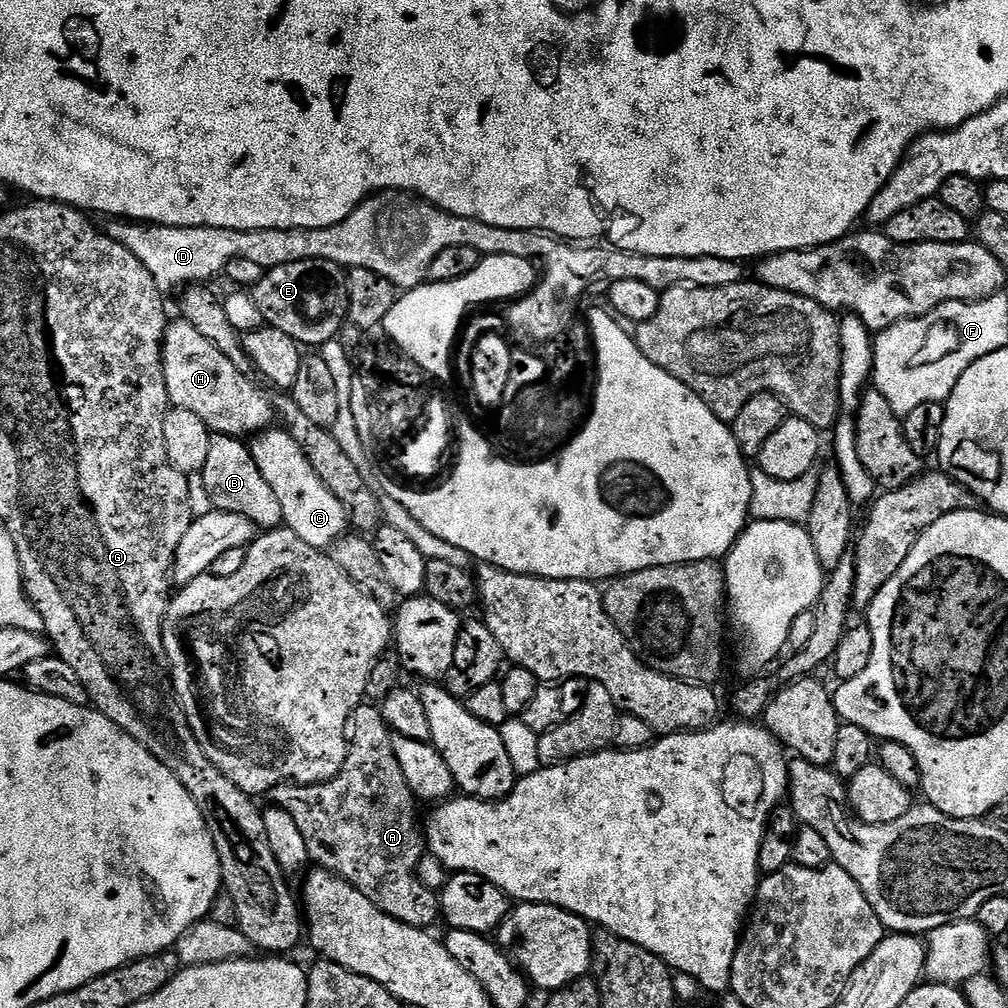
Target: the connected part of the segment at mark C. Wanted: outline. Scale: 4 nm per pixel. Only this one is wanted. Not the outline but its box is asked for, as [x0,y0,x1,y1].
[251,430,350,550]

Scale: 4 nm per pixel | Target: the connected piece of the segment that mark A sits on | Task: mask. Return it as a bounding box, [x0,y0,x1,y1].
[270,703,441,930]

